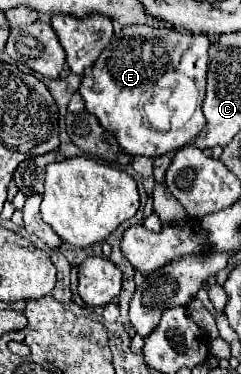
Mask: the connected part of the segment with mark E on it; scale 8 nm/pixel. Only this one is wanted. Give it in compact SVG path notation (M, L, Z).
M131 24L131 26L123 26L121 30L117 30L113 34L113 40L109 42L109 46L105 46L105 50L101 52L101 56L95 60L95 64L91 68L85 70L83 78L81 78L81 86L79 86L79 94L85 100L85 108L87 112L95 114L99 124L105 126L105 130L109 130L115 138L117 144L121 146L121 150L129 156L149 156L149 158L157 158L163 156L167 152L175 152L179 148L183 148L185 144L189 144L203 128L205 128L205 116L201 112L201 104L205 98L205 74L207 74L207 64L209 64L209 50L211 42L205 34L189 34L189 32L179 32L173 28L159 28L159 26L139 26L139 24Z

